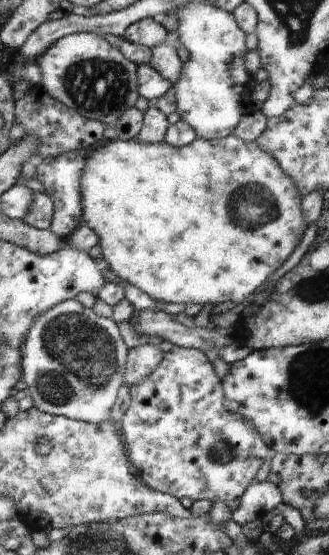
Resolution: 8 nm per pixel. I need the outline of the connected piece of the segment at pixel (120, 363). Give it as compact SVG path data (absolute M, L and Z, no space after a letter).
M70 299L48 310L32 326L31 336L24 346L23 381L29 387L28 393L35 406L45 413L101 424L110 420L110 408L114 406L122 376L126 372L126 356L128 348L122 342L114 320L98 316L76 299Z

